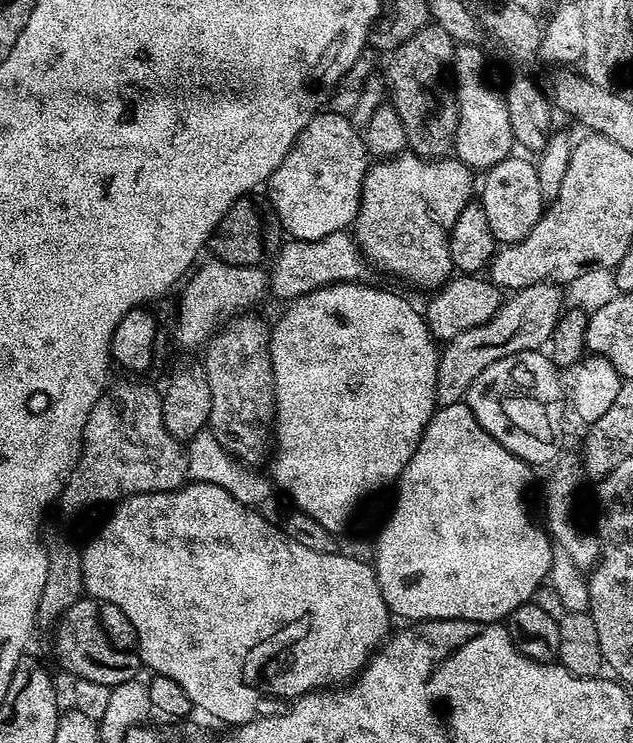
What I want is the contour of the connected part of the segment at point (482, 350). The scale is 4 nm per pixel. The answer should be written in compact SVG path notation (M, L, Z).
M540 280L529 288L517 288L512 296L503 301L500 309L482 326L460 332L453 340L447 341L440 352L438 362L438 382L436 383L436 402L441 408L461 403L467 397L470 386L490 362L506 358L515 352L535 352L543 349L551 341L552 332L565 307L561 285L548 280Z

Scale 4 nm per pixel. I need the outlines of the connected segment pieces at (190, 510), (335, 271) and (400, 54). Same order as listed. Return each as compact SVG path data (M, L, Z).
M198 481L185 483L182 488L175 488L173 492L143 492L142 494L134 494L133 496L125 496L111 509L112 512L108 516L108 521L101 526L100 532L96 532L88 540L88 545L83 545L81 551L81 566L82 574L84 575L84 589L89 597L95 598L97 601L109 600L116 608L121 608L124 611L126 619L132 623L132 628L136 631L136 644L138 655L145 669L149 668L148 672L158 675L166 675L173 679L189 696L193 709L205 712L208 716L213 716L216 720L225 720L228 726L245 724L248 720L256 719L258 709L256 703L260 700L260 692L269 692L272 696L292 696L291 698L299 698L307 696L309 692L327 689L329 686L340 686L345 682L351 681L353 677L359 673L360 669L368 663L369 656L379 649L389 635L390 627L388 628L388 620L390 621L390 613L386 602L382 598L382 590L378 590L378 582L376 581L376 569L372 564L363 564L360 561L355 561L354 558L344 558L336 553L319 552L318 550L310 550L307 546L298 546L298 542L294 542L294 538L287 536L283 527L271 524L264 516L259 516L255 507L248 507L242 502L232 497L231 493L223 489L222 486L211 484L210 482Z
M351 231L326 234L317 240L293 240L281 243L270 264L270 292L283 302L291 302L302 294L326 286L327 284L351 284L365 279L370 271L364 254L356 244Z
M432 22L427 28L419 28L413 36L406 38L406 42L402 42L402 46L395 48L387 57L388 69L384 72L384 80L388 83L387 99L398 118L402 118L407 147L418 156L444 158L453 147L460 111L455 99L444 100L442 93L432 91L449 71L457 47L450 34Z

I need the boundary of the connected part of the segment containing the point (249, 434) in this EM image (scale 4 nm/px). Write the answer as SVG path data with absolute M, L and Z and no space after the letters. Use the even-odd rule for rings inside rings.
M237 314L208 341L202 371L211 392L208 424L229 455L248 466L260 464L270 452L276 418L274 374L270 362L269 321L252 314Z

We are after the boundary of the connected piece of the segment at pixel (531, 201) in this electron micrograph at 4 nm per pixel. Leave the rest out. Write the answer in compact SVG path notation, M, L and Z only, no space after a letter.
M509 154L502 162L487 169L483 173L484 189L478 192L478 202L486 210L486 222L490 222L490 230L501 245L517 244L526 239L546 207L542 190L538 190L535 163L516 155Z

